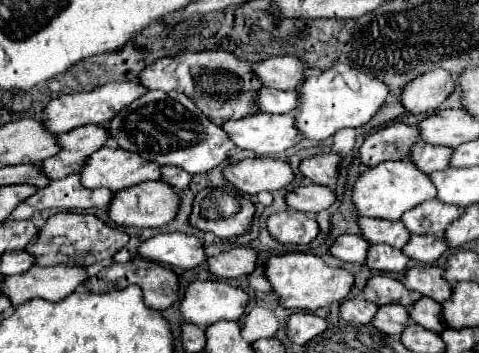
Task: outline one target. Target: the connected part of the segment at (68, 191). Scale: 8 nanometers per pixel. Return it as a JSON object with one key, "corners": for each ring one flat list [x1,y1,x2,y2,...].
{"corners":[[68,174,66,178,54,180,50,182,50,186,38,190,34,196,26,200,26,204,36,210,50,210,50,208,88,210,96,206,108,206,110,198,112,198,110,190,82,188,78,174]]}

